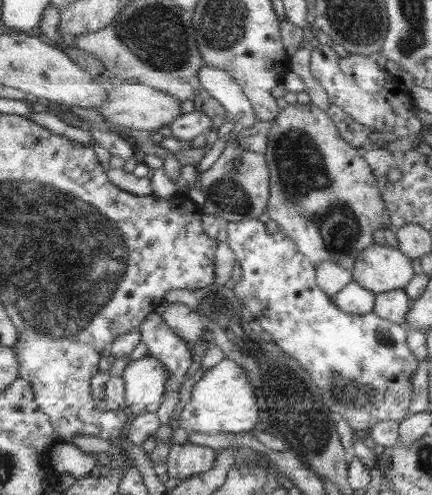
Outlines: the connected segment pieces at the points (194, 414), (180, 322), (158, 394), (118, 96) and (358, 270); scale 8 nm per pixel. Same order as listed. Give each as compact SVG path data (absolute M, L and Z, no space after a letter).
M223 358L213 368L209 368L194 383L191 400L180 413L177 424L189 434L201 433L244 433L250 431L257 422L257 401L253 385L246 372L235 362Z
M180 302L168 303L162 313L167 324L185 341L191 343L191 347L204 334L205 325L193 308Z
M144 356L140 359L130 361L130 366L125 370L123 379L125 379L126 388L126 403L128 409L139 410L141 404L145 406L151 406L151 404L157 404L160 406L167 394L167 382L171 378L172 374L164 367L161 360L153 356Z
M122 82L109 83L110 100L99 110L108 122L139 131L156 132L163 126L169 127L183 115L183 101L161 89L145 84Z
M377 243L359 252L351 274L353 282L373 294L402 289L414 275L410 259L399 249Z

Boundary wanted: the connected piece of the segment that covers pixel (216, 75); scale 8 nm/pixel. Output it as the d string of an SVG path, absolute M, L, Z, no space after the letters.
M203 64L199 68L197 76L199 76L199 84L211 98L219 102L234 124L248 129L258 122L250 103L242 94L241 88L225 70Z

